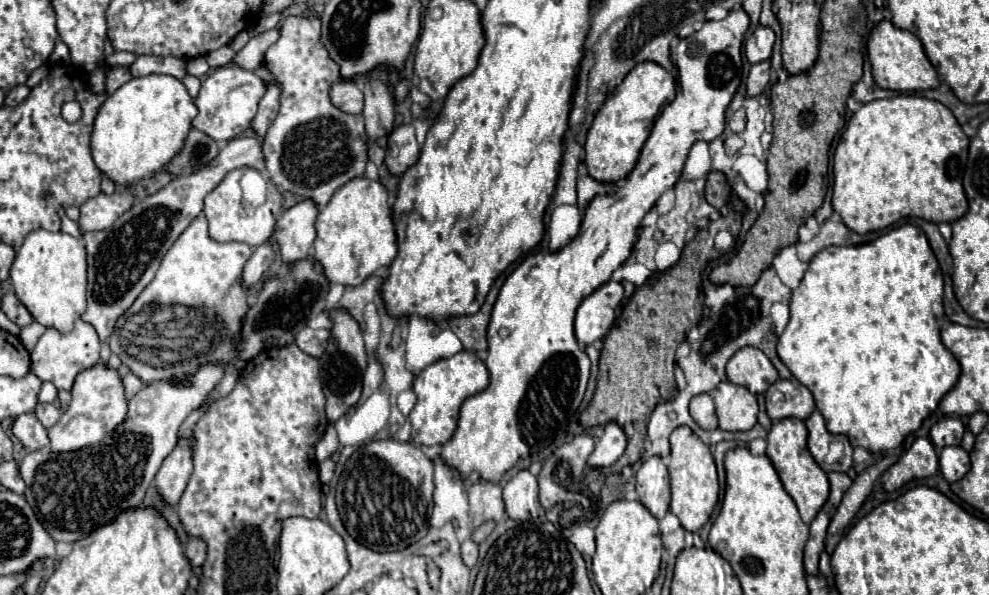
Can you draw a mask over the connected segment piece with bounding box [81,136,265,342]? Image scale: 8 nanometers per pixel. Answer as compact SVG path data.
M257 136L229 140L221 148L219 156L203 168L203 172L193 172L191 176L179 176L171 180L157 194L147 196L133 204L111 228L99 232L85 232L87 244L87 264L89 264L89 288L87 288L87 310L81 316L83 322L91 324L99 340L105 342L119 316L135 302L143 288L153 280L155 272L167 250L179 238L179 234L201 214L205 196L219 186L219 182L235 168L255 168L265 172L261 140Z

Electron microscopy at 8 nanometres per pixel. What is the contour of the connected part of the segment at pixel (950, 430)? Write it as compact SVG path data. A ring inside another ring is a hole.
M947 416L931 428L929 436L931 436L931 442L935 444L935 448L941 450L945 446L961 446L963 432L965 432L963 422L957 416Z

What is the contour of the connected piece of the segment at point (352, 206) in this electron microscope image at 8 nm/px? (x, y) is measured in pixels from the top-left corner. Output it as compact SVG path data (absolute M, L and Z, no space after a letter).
M365 176L349 180L319 212L315 226L315 258L325 268L327 280L333 284L357 286L377 268L389 266L397 256L389 192L379 180L367 180Z

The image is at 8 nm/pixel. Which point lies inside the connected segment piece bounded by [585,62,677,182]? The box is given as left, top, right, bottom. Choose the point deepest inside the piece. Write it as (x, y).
(620, 128)

